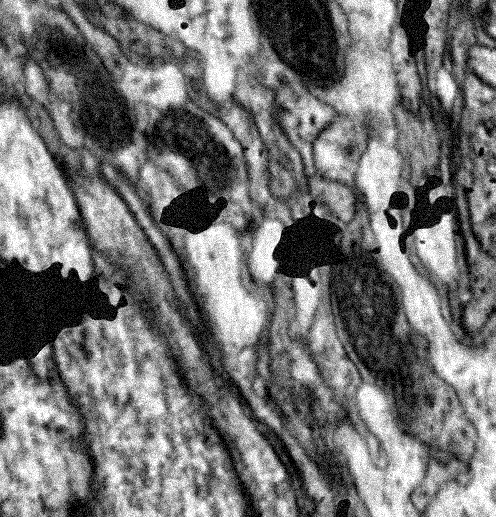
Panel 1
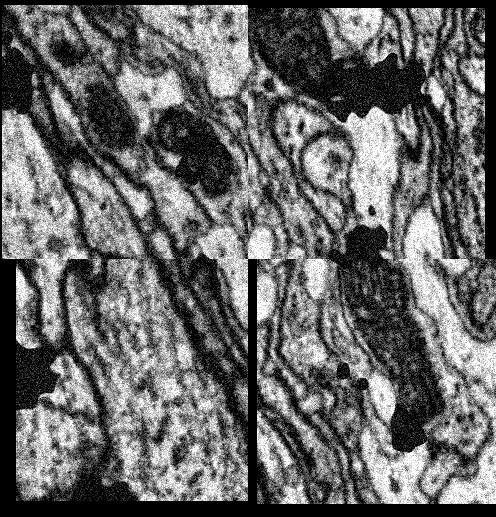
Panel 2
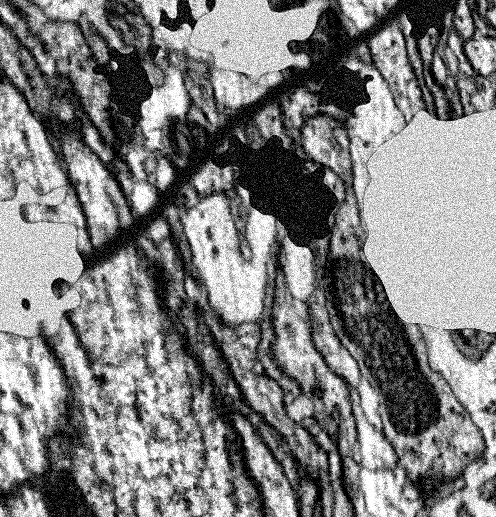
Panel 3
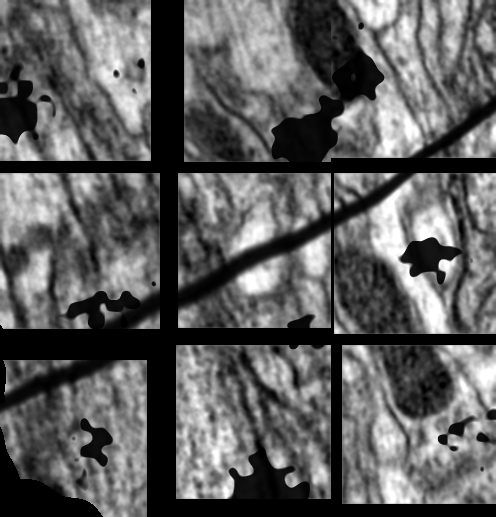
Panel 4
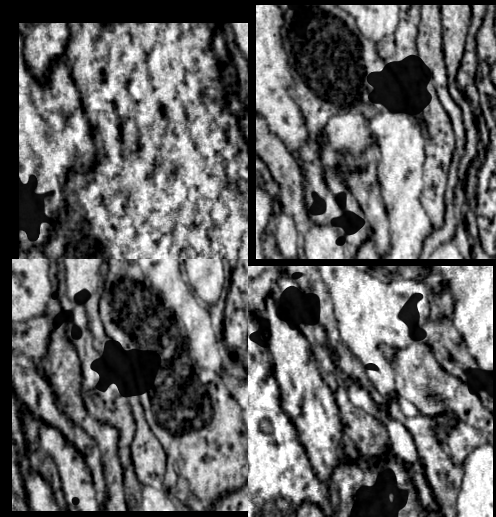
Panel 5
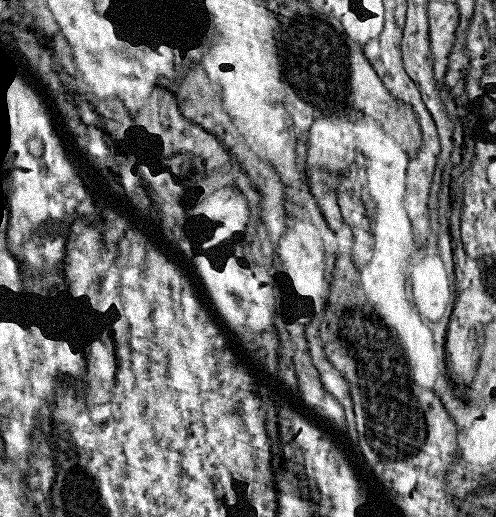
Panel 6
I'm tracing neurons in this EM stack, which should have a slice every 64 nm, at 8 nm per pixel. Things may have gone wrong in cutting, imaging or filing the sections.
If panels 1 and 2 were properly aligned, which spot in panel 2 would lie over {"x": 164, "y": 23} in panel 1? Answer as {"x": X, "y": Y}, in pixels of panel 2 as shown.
{"x": 165, "y": 28}

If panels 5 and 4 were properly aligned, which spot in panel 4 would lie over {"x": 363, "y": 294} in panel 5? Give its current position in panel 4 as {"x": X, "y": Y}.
{"x": 107, "y": 25}

